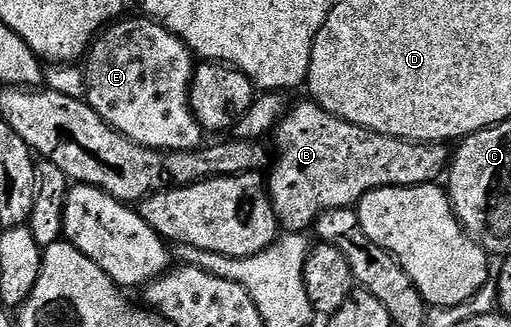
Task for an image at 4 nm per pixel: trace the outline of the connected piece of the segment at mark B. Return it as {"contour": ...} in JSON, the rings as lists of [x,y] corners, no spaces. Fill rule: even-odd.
{"contour":[[[303,99],[303,104],[298,104],[289,109],[286,115],[282,117],[276,131],[273,133],[272,140],[278,143],[278,156],[273,161],[272,167],[269,169],[268,175],[268,191],[270,194],[270,205],[274,207],[274,212],[278,216],[279,225],[287,233],[301,232],[305,233],[307,229],[313,225],[320,214],[324,214],[328,210],[336,210],[337,208],[354,208],[364,198],[366,192],[371,192],[377,188],[411,188],[417,184],[432,184],[443,179],[444,173],[447,171],[452,155],[451,149],[445,143],[441,144],[415,144],[412,140],[401,140],[395,136],[385,136],[379,132],[373,132],[367,128],[356,126],[352,122],[340,119],[339,116],[331,116],[328,110],[324,110],[320,105],[315,104],[313,100]]]}

